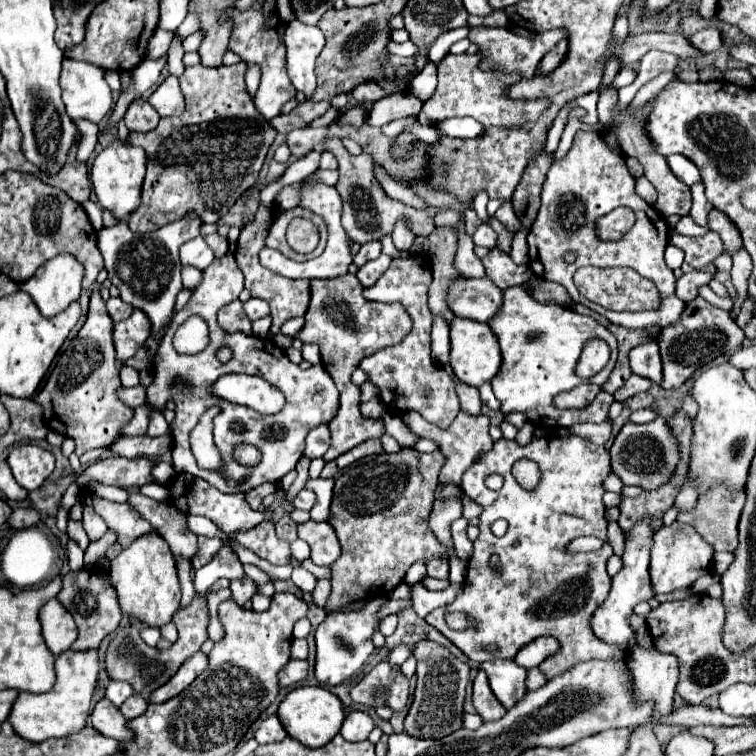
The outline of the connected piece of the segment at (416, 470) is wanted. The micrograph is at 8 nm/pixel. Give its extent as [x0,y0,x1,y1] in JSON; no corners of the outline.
[326,449,456,613]

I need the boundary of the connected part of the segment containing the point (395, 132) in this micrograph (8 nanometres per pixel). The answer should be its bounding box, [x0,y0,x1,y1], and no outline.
[381,117,417,138]

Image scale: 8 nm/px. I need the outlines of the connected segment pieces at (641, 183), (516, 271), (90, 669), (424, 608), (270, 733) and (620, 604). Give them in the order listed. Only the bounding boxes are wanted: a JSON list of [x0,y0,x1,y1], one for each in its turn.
[[636,177,656,205],[482,249,534,289],[8,651,98,741],[412,583,463,619],[254,715,288,743],[590,519,654,649]]

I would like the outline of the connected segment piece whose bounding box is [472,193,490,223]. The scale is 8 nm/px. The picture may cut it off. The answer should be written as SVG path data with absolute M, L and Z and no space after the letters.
M478 193L478 197L476 197L476 199L474 199L474 203L472 203L472 207L476 209L478 217L480 217L484 223L488 223L490 219L490 215L486 213L486 203L488 203L486 193Z

